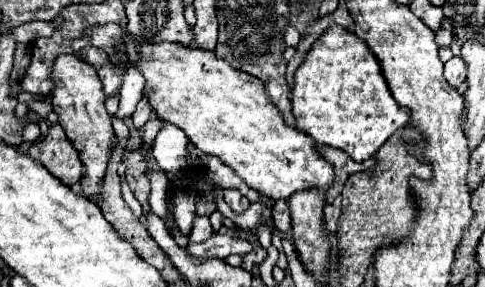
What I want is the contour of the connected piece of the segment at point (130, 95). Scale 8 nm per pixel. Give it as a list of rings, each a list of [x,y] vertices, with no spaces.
[[[128,69],[128,73],[124,73],[120,87],[120,107],[114,117],[124,121],[134,113],[138,101],[142,99],[142,85],[144,85],[144,77],[142,73],[138,73],[138,69]]]

